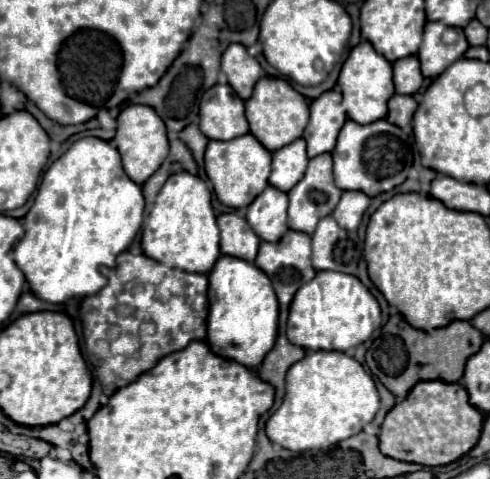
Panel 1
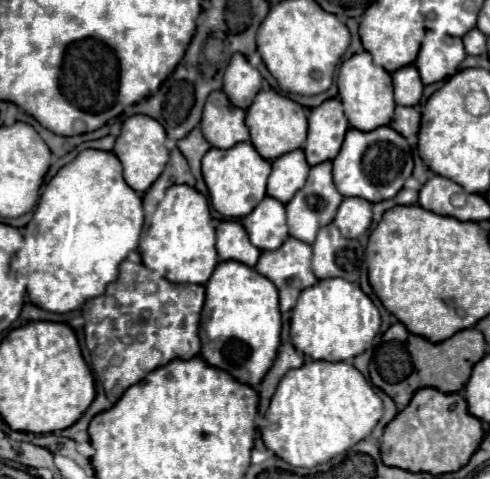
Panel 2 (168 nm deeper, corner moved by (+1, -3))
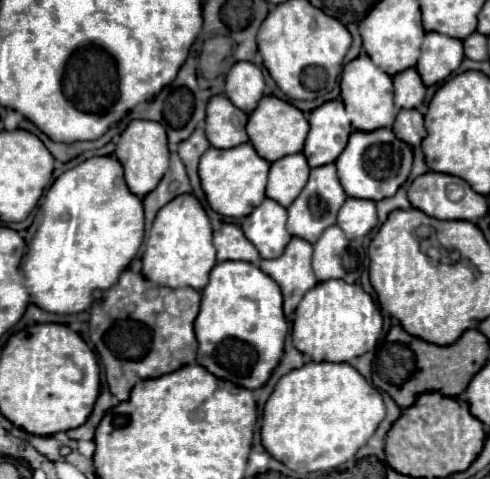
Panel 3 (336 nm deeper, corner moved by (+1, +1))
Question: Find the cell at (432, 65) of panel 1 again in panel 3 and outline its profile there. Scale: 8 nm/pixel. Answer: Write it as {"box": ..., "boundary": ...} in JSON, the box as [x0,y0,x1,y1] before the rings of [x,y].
{"box":[417,34,463,86],"boundary":[[[425,34],[421,56],[417,62],[419,76],[425,86],[433,86],[449,78],[463,62],[463,44],[457,38],[447,38],[443,34]]]}

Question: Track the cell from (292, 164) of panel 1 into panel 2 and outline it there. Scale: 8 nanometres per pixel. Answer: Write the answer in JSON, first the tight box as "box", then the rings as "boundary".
{"box":[267,148,309,204],"boundary":[[[297,148],[293,152],[287,152],[273,160],[273,172],[267,180],[267,194],[277,198],[279,202],[287,204],[291,200],[291,194],[303,186],[307,180],[309,164],[303,158],[303,150]]]}

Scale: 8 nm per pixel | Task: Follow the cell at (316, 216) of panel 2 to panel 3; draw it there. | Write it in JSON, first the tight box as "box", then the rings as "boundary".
{"box":[287,164,347,244],"boundary":[[[327,164],[327,166],[313,168],[307,186],[305,186],[303,192],[297,196],[297,200],[287,208],[287,212],[289,212],[289,222],[287,222],[289,232],[291,232],[293,236],[297,236],[297,238],[303,238],[303,240],[315,244],[315,242],[319,240],[321,232],[323,232],[325,228],[329,228],[329,226],[335,224],[337,212],[339,212],[339,208],[343,206],[345,200],[347,200],[347,194],[345,194],[345,190],[343,190],[341,184],[339,184],[335,164]]]}

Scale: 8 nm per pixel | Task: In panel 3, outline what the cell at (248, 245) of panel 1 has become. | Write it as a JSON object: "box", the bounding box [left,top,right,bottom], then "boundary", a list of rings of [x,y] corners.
{"box":[213,224,259,264],"boundary":[[[223,224],[221,230],[217,230],[213,234],[213,244],[217,248],[217,260],[245,260],[251,264],[257,264],[259,252],[255,250],[255,246],[251,246],[251,242],[247,242],[245,234],[241,232],[241,228],[237,224]]]}

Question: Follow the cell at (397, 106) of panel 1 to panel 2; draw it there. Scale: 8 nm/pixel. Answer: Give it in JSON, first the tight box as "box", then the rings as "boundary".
{"box":[391,106,421,136],"boundary":[[[395,106],[395,116],[391,120],[391,128],[403,136],[417,134],[421,112],[417,106]]]}

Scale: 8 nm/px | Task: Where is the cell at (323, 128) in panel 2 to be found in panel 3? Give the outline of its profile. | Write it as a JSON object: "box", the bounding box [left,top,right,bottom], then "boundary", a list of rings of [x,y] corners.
{"box":[303,100,353,168],"boundary":[[[331,100],[315,108],[309,114],[309,124],[311,124],[311,130],[303,148],[303,154],[307,156],[309,166],[317,168],[317,166],[335,162],[337,156],[347,146],[349,134],[353,132],[353,126],[347,118],[343,102]]]}

